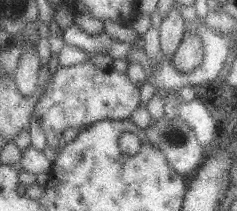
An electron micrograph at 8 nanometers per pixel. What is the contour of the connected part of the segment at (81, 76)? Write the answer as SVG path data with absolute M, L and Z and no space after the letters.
M88 55L84 62L59 67L52 73L42 95L33 106L32 117L42 129L46 147L56 153L62 146L60 137L65 129L76 127L80 131L98 121L128 120L130 113L141 108L138 104L138 88L130 83L124 73L114 70L112 66L102 69L94 65Z

